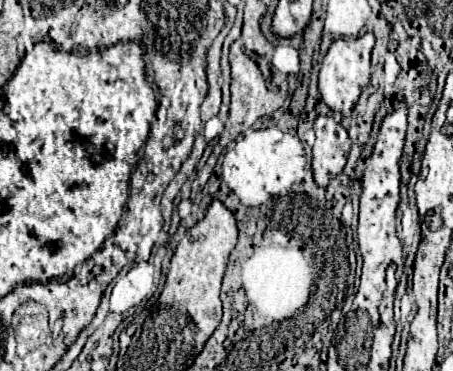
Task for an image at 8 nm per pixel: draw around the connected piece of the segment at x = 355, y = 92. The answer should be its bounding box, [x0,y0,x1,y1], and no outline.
[318,32,374,114]

